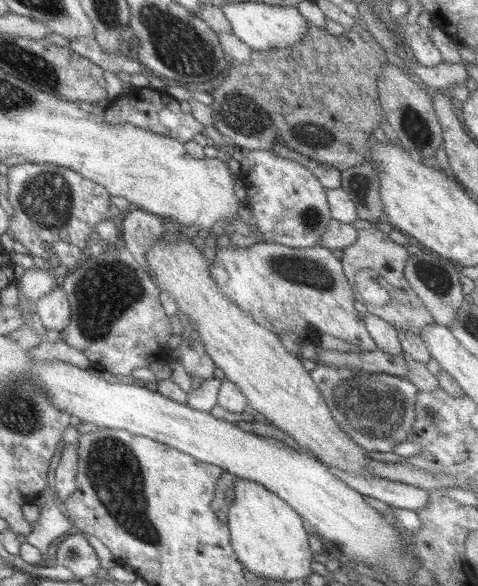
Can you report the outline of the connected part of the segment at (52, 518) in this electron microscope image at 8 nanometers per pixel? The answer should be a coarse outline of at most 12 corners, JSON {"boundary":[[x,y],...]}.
{"boundary":[[50,484],[41,494],[44,505],[31,523],[26,543],[41,551],[45,565],[48,545],[73,531],[55,500]]}

